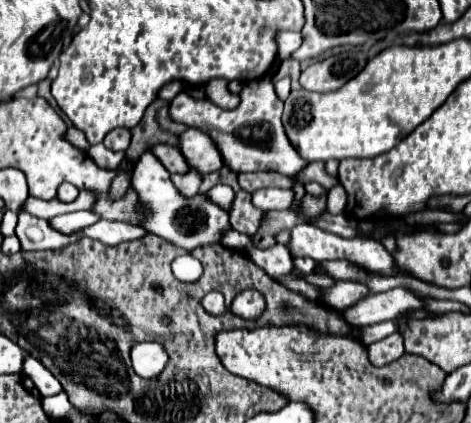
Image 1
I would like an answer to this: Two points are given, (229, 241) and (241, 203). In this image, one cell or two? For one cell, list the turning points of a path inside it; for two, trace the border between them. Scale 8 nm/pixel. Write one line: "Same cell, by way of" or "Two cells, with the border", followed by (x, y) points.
Two cells, with the border (232, 228), (234, 228), (236, 231), (239, 231), (240, 233), (244, 233), (244, 235), (249, 236)

